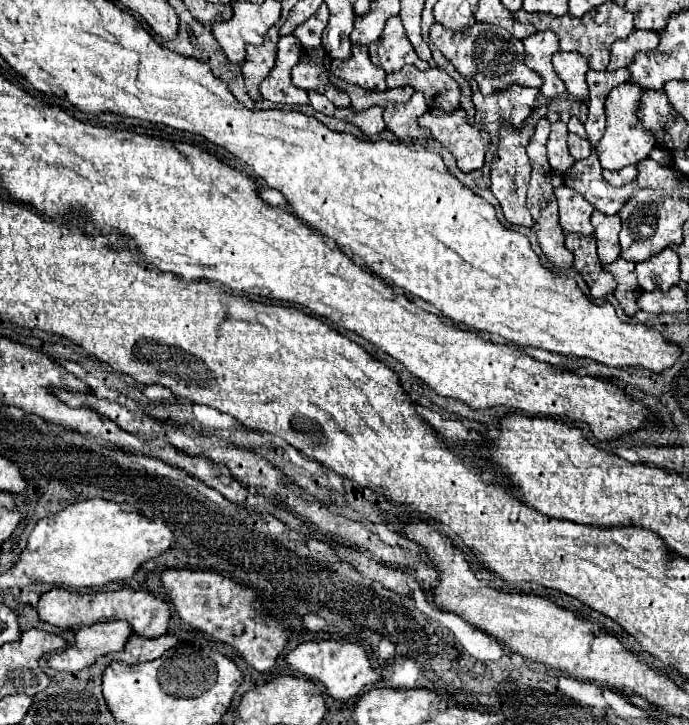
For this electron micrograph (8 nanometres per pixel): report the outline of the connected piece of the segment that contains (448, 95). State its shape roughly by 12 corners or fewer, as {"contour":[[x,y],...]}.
{"contour":[[415,67],[387,75],[389,89],[411,85],[431,109],[459,109],[461,89],[447,71]]}

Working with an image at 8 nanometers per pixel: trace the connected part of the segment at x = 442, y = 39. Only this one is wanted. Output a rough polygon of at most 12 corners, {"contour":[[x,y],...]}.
{"contour":[[475,23],[429,39],[485,95],[541,87],[523,63],[523,43]]}

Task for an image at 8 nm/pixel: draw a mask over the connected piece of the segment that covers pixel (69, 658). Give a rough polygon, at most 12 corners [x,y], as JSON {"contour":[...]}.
{"contour":[[125,621],[83,625],[75,641],[47,665],[75,673],[121,651]]}

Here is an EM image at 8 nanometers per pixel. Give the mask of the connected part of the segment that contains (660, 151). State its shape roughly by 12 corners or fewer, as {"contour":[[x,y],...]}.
{"contour":[[655,147],[651,159],[659,165],[671,167],[673,157],[665,147]]}

